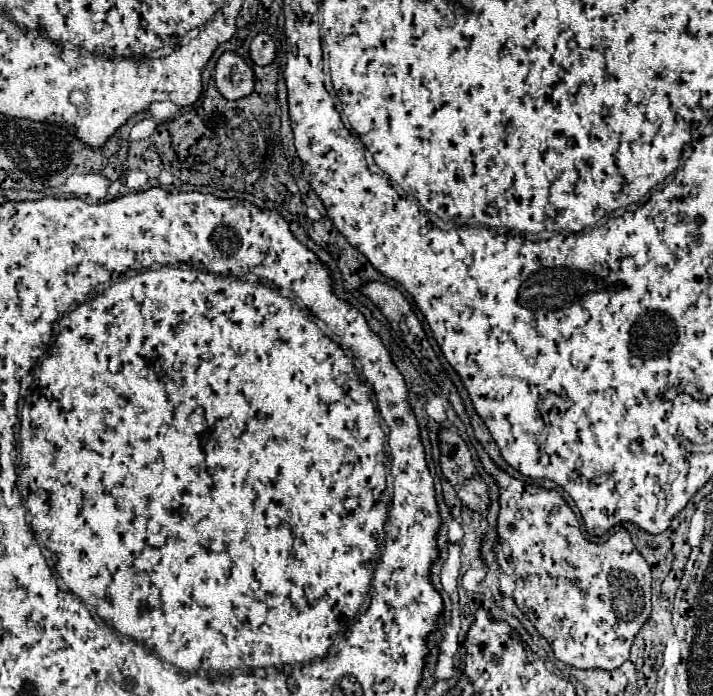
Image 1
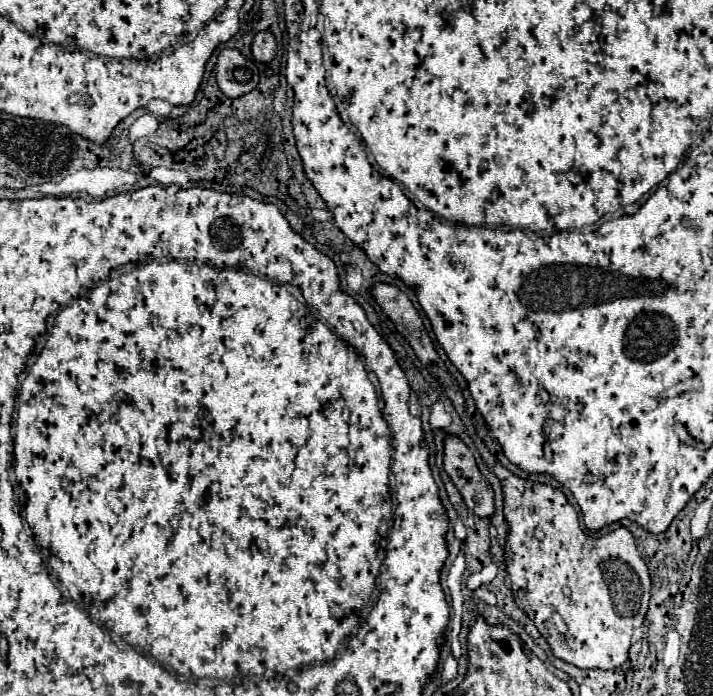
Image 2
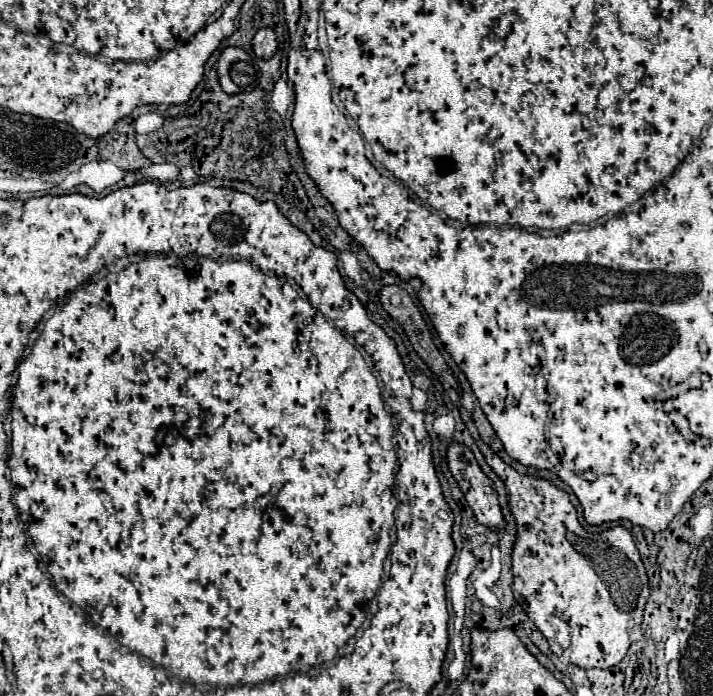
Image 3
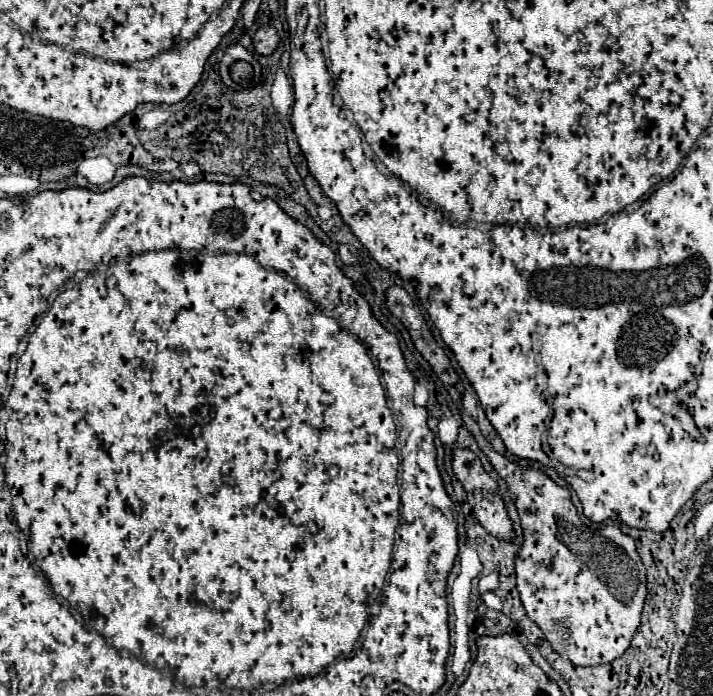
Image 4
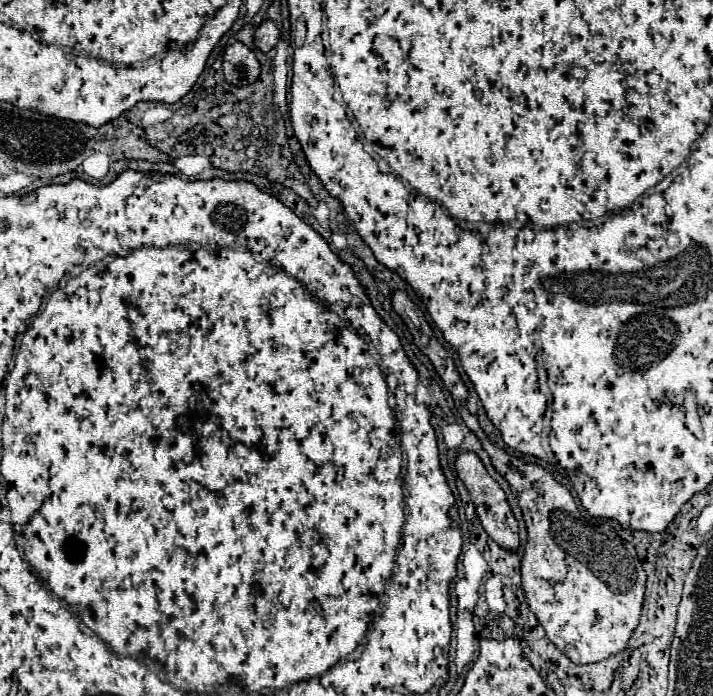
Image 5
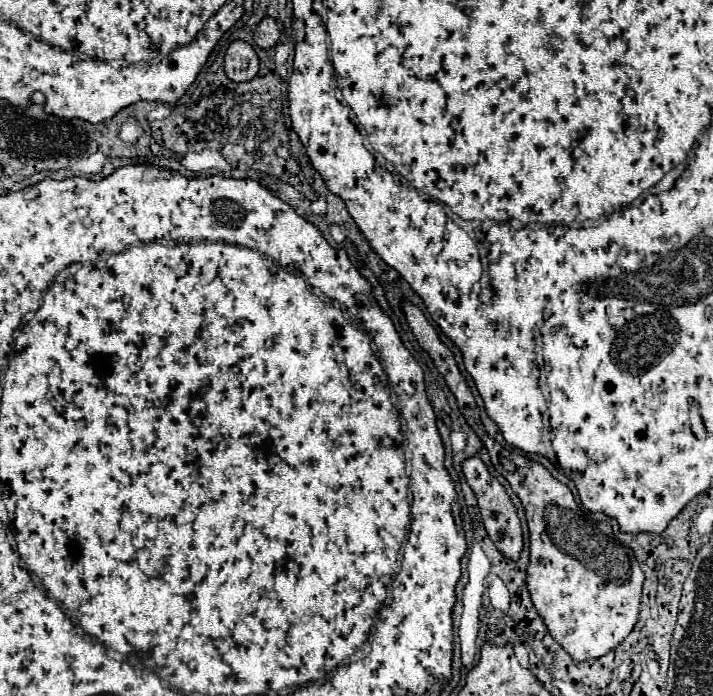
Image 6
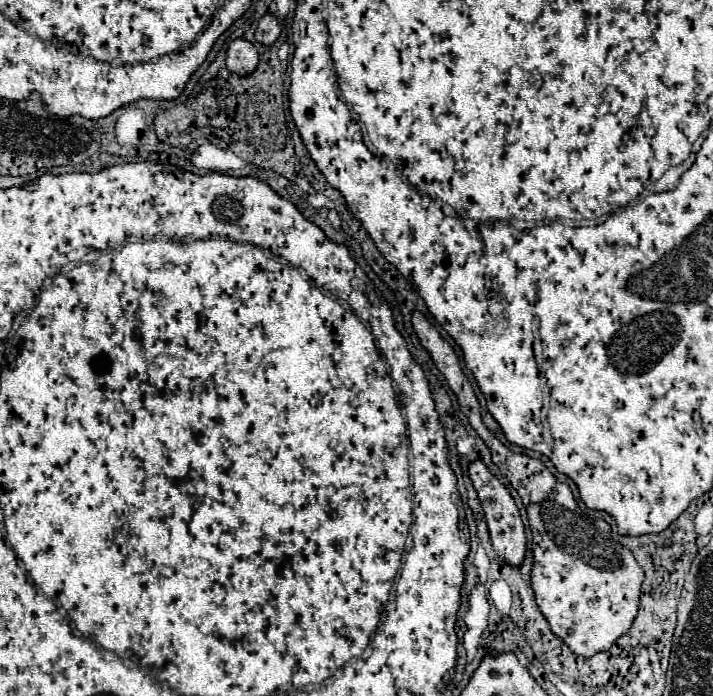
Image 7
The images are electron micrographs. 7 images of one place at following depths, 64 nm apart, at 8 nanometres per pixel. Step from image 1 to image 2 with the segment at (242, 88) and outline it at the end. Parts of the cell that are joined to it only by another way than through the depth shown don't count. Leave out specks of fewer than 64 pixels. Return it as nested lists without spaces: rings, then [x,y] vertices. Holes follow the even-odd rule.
[[[224,48],[220,54],[218,54],[218,62],[216,62],[216,82],[220,86],[220,90],[228,96],[228,98],[238,98],[246,92],[250,92],[250,86],[248,84],[240,84],[234,80],[232,72],[234,68],[238,66],[246,66],[248,60],[234,48]]]

